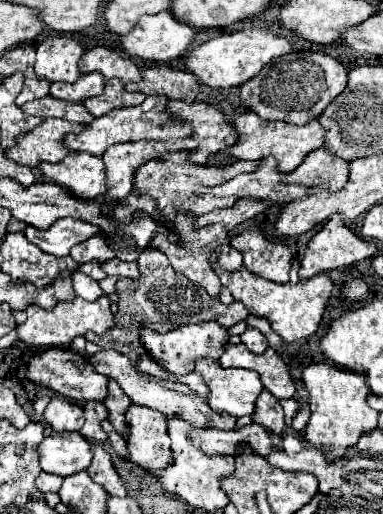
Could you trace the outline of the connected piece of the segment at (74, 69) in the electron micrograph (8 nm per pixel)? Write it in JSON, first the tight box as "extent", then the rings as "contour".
{"extent":[34,36,84,84],"contour":[[[50,36],[38,46],[34,72],[40,80],[66,82],[72,84],[78,80],[78,60],[84,54],[80,42],[70,36]]]}

